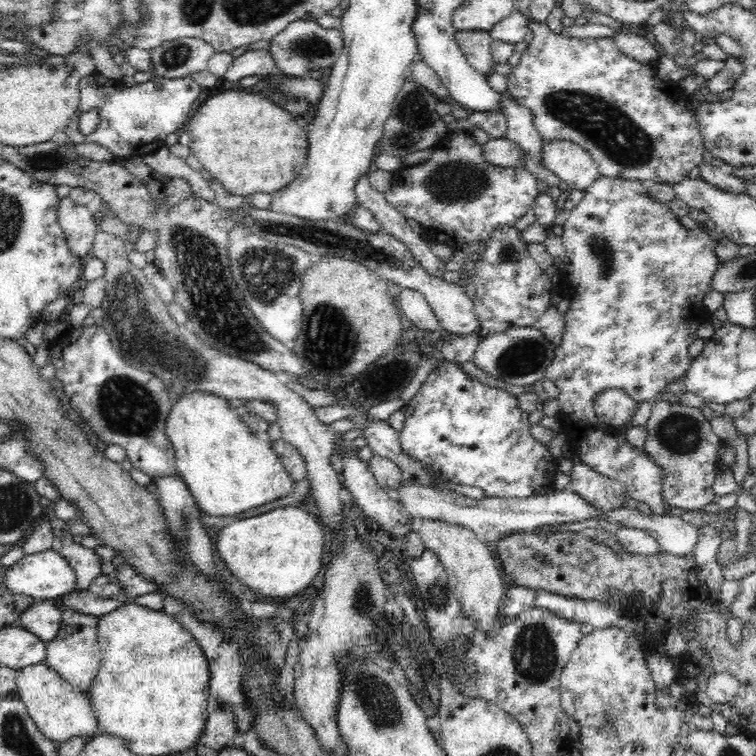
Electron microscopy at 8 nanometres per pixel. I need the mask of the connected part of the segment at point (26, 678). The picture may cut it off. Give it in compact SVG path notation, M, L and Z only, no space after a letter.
M45 662L28 666L24 670L20 670L16 680L16 695L20 697L20 701L26 705L32 721L36 727L52 742L60 744L76 737L92 739L97 730L97 718L91 707L91 700L87 693L75 691L73 686L56 670L50 669Z

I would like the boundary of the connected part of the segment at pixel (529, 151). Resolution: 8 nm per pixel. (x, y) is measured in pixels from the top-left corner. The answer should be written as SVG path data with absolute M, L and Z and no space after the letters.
M504 91L499 95L502 109L508 120L506 136L525 153L522 167L547 184L550 189L558 187L561 179L545 166L542 167L541 148L544 141L535 128L531 111L518 104L514 97L510 97L510 93Z

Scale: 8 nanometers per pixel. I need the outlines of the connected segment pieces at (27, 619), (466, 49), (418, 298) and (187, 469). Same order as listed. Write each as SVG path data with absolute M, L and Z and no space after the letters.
M46 600L36 601L22 613L17 624L48 643L56 638L62 622L62 612L53 604L53 600Z
M455 30L454 38L458 41L460 49L462 49L467 61L474 67L474 70L486 77L493 74L494 69L491 68L496 64L492 62L491 42L493 40L489 32L484 32L483 30Z
M402 288L397 305L402 316L406 316L414 326L422 330L440 330L442 328L432 307L418 290Z
M194 391L176 400L166 419L165 433L175 450L177 475L188 489L202 512L210 516L234 516L268 502L288 498L294 490L295 480L286 471L282 459L272 447L272 441L260 438L241 420L241 412L220 396Z

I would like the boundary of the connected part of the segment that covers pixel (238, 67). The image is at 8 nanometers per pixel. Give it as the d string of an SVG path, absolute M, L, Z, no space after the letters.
M268 49L247 50L244 54L232 60L232 64L225 72L224 79L228 82L238 82L246 76L269 75L274 71L276 71L276 61L268 53Z

